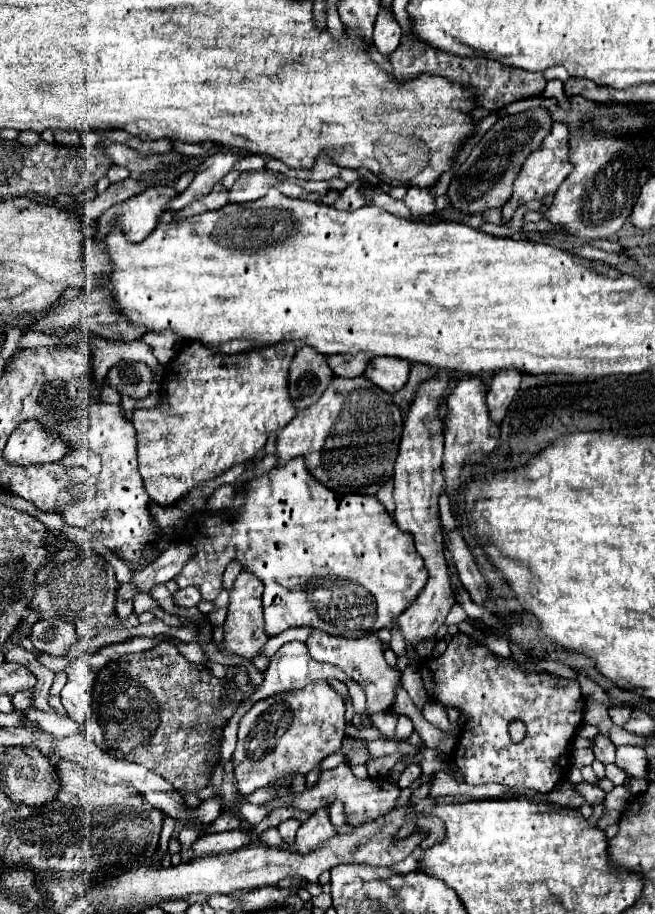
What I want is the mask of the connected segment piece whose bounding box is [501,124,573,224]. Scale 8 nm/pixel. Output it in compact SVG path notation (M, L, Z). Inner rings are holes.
M553 124L551 132L545 136L545 140L541 142L539 150L535 150L533 154L529 154L525 166L521 168L519 176L515 178L513 184L513 196L511 200L501 208L501 216L503 216L503 224L509 224L513 218L513 212L517 206L527 204L531 200L541 200L545 196L555 194L555 190L559 188L559 184L569 176L569 172L573 170L573 166L569 164L569 130L567 124Z

